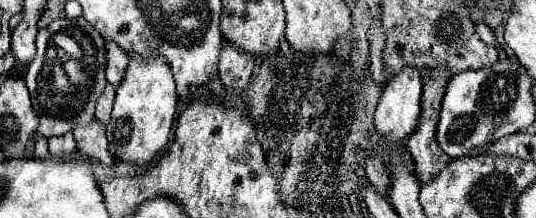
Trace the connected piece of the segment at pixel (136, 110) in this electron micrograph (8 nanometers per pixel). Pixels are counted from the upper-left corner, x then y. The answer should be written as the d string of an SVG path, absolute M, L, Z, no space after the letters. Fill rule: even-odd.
M131 58L125 78L117 88L107 138L113 158L133 166L149 164L169 142L173 118L177 110L175 80L163 58Z

